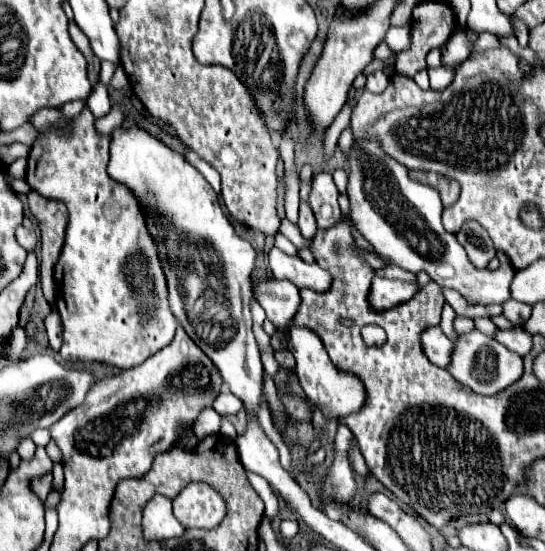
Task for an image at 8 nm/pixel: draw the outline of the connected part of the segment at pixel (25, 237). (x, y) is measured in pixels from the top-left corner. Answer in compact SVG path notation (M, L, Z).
M22 227L16 231L16 239L28 253L34 253L38 247L38 231L30 231L30 229Z

